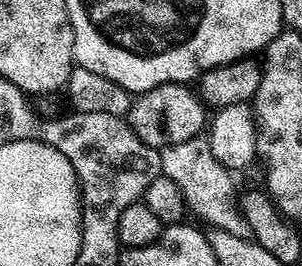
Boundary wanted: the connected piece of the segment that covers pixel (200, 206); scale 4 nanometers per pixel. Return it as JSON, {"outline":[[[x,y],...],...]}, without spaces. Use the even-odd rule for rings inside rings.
{"outline":[[[203,135],[186,140],[183,144],[163,147],[160,152],[162,174],[180,185],[187,209],[204,220],[209,227],[226,230],[238,238],[253,241],[252,228],[238,208],[234,194],[233,175],[211,153],[209,139]]]}

